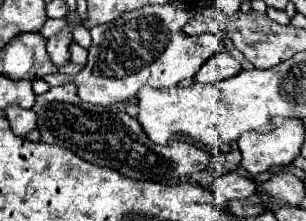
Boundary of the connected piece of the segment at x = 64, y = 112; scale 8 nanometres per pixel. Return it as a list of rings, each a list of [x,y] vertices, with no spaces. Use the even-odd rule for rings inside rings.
[[[73,83],[51,87],[47,93],[39,95],[33,105],[33,111],[37,113],[37,123],[39,123],[37,129],[45,143],[65,147],[93,165],[115,169],[131,179],[169,183],[183,175],[201,171],[211,163],[211,155],[197,149],[191,143],[181,143],[181,141],[175,141],[171,145],[151,143],[151,139],[143,133],[139,121],[129,117],[127,125],[125,111],[117,107],[111,109],[95,107],[79,101]]]

